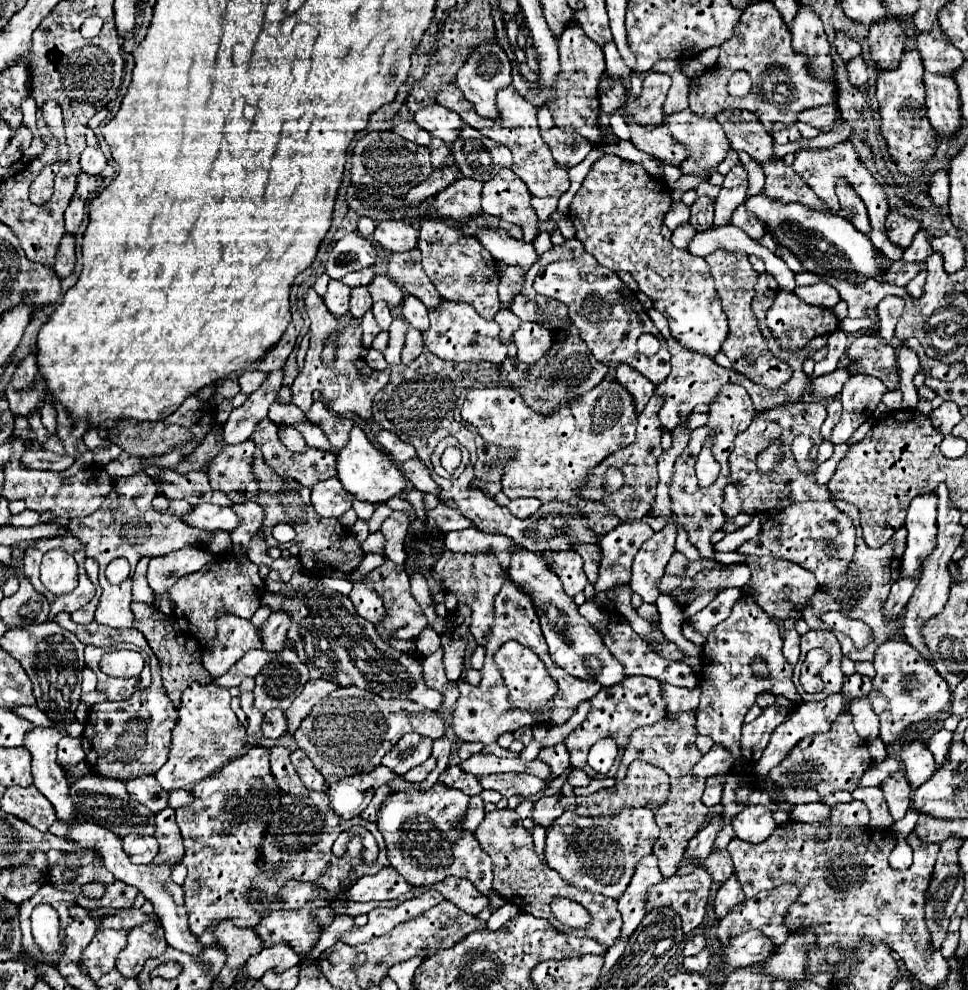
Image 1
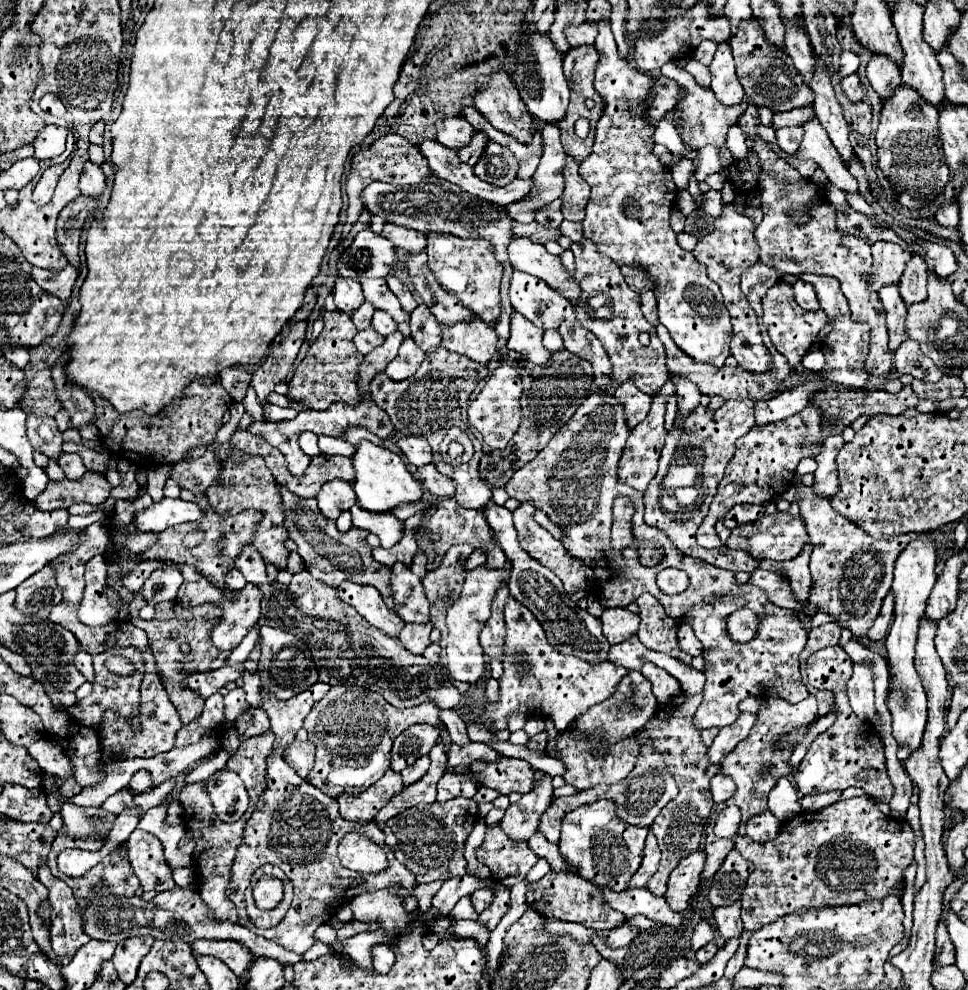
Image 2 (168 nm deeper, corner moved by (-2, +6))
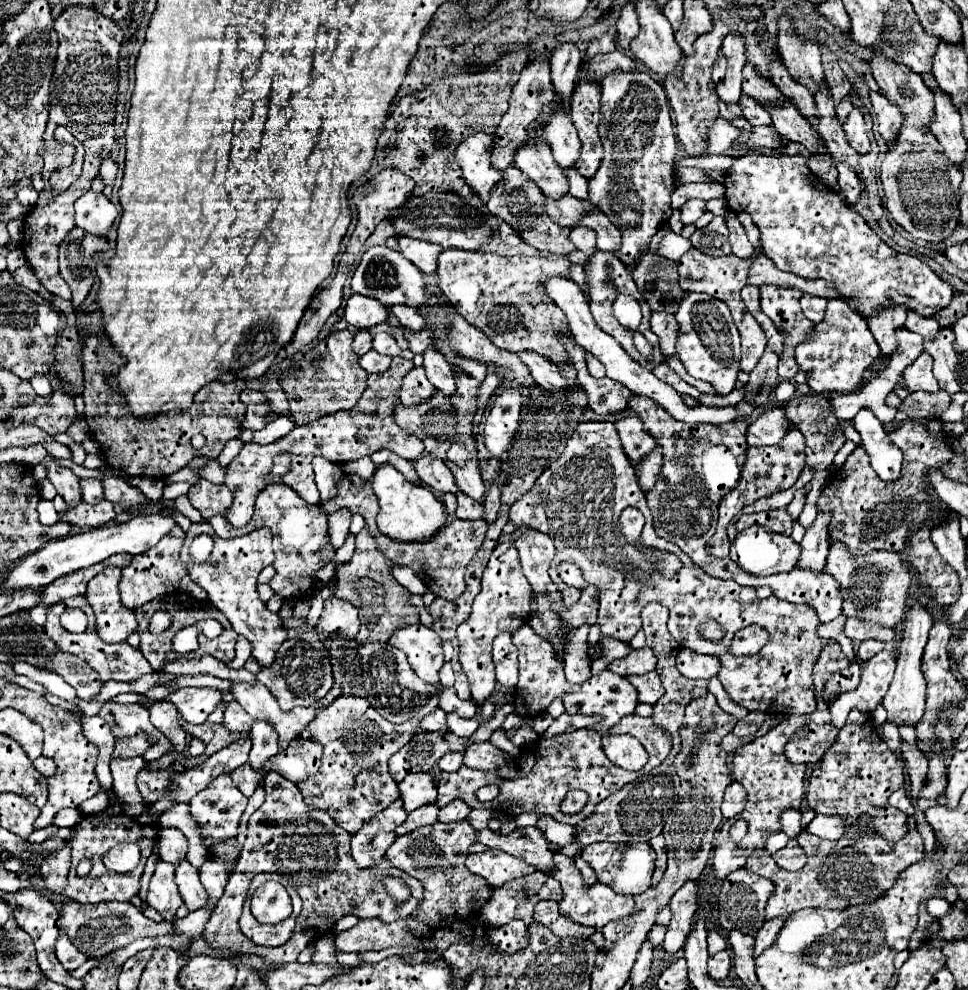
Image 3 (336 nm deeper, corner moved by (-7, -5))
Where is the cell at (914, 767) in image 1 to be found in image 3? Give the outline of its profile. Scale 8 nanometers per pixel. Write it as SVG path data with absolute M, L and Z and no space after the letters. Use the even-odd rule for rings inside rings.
M914 605L912 609L906 611L906 621L904 621L904 637L900 641L898 647L898 665L896 665L896 673L894 673L894 681L890 683L890 689L882 701L884 709L888 711L888 721L894 725L916 725L920 721L920 717L924 715L924 703L926 703L926 681L922 677L922 669L920 669L920 659L922 659L922 651L924 645L928 641L928 631L932 627L932 615L920 607Z

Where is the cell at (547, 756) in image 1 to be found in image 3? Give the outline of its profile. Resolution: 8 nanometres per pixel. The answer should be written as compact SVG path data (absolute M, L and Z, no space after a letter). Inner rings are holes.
M476 809L470 811L466 821L472 823L472 827L476 829L478 843L490 849L500 849L508 855L514 855L516 859L522 859L528 865L534 865L542 873L554 871L552 851L548 849L548 841L538 827L516 829L512 835L502 837L500 833L494 833L484 825L484 811L476 811Z

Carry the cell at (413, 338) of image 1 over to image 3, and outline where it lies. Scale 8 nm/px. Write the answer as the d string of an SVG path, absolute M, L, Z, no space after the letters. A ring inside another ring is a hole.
M414 367L406 377L404 377L404 389L400 389L400 401L404 405L418 405L430 399L436 393L436 389L430 385L426 379L426 373L422 367Z

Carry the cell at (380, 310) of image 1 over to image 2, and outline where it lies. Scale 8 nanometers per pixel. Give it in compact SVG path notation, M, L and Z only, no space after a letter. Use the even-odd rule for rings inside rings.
M377 310L375 314L373 314L373 328L381 334L381 336L387 336L387 334L391 334L391 332L395 332L397 330L397 322L385 312L385 310Z

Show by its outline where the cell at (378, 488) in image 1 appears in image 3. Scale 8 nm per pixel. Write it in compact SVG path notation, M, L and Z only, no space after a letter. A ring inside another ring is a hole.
M380 465L372 477L372 489L380 501L378 513L378 529L394 541L412 543L412 541L428 541L446 525L444 505L434 497L428 487L416 487L400 475L392 465Z

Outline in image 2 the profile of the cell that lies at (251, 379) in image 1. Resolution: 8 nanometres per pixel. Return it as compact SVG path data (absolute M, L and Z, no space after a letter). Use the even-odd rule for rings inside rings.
M249 386L242 403L245 410L248 411L253 421L263 421L263 407L259 404L257 400L256 393L252 386Z

